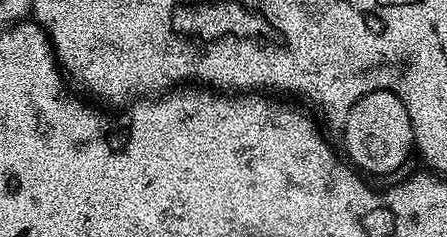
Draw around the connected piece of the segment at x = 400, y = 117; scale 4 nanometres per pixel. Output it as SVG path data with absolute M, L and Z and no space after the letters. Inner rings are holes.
M386 89L370 91L359 98L349 110L348 118L345 119L340 135L344 140L342 148L345 157L351 162L351 165L363 173L368 172L376 176L394 173L405 164L408 156L410 154L412 156L414 152L414 131L407 107L404 106L404 102L400 101L398 95Z

